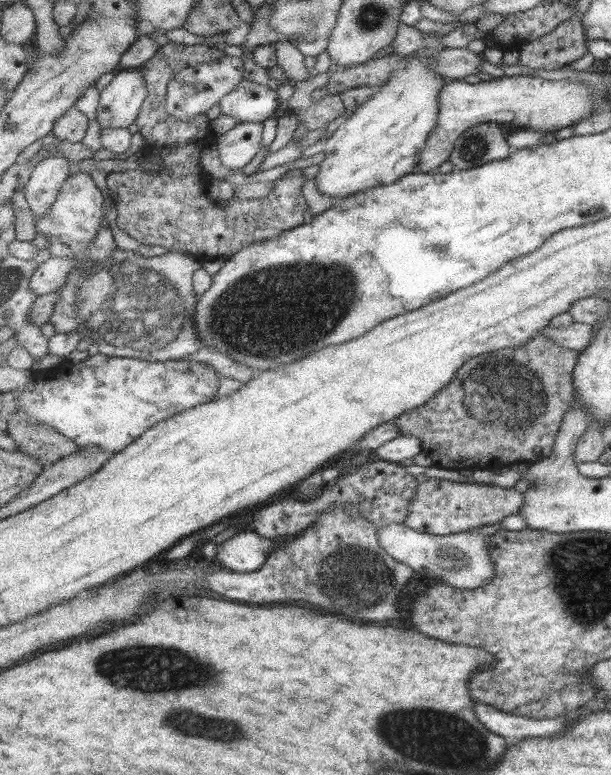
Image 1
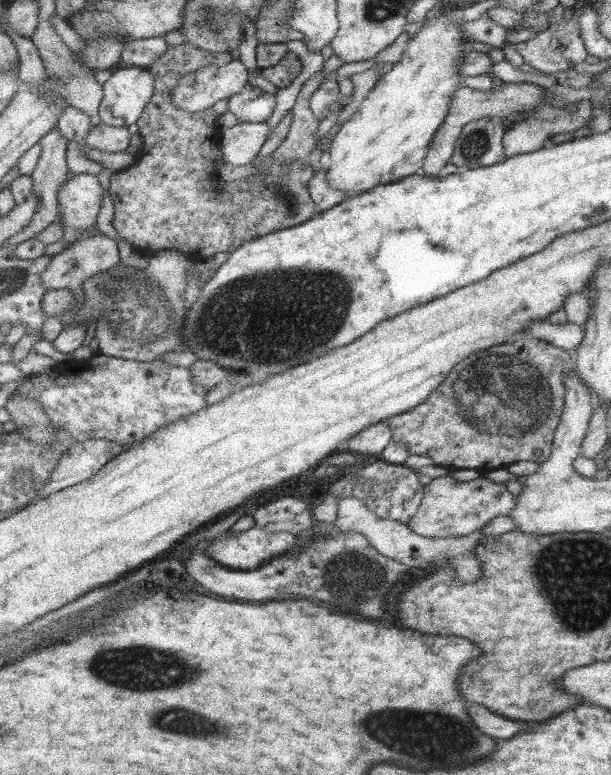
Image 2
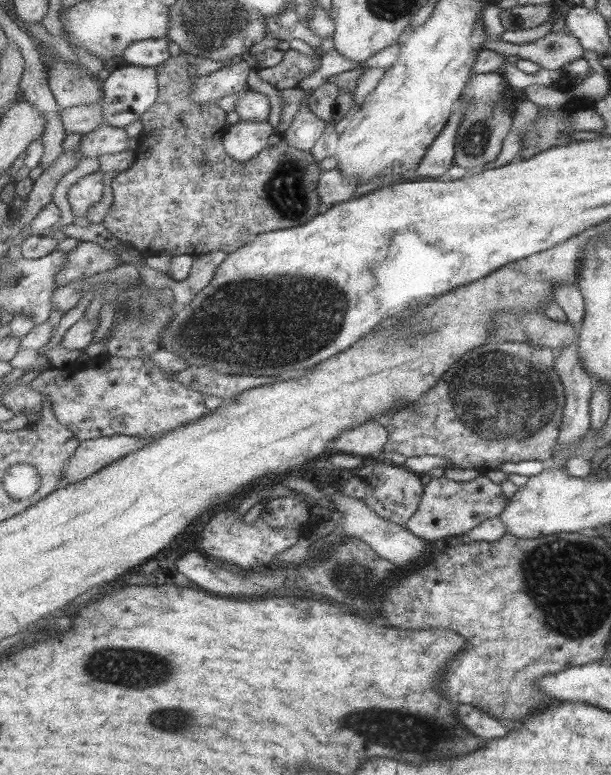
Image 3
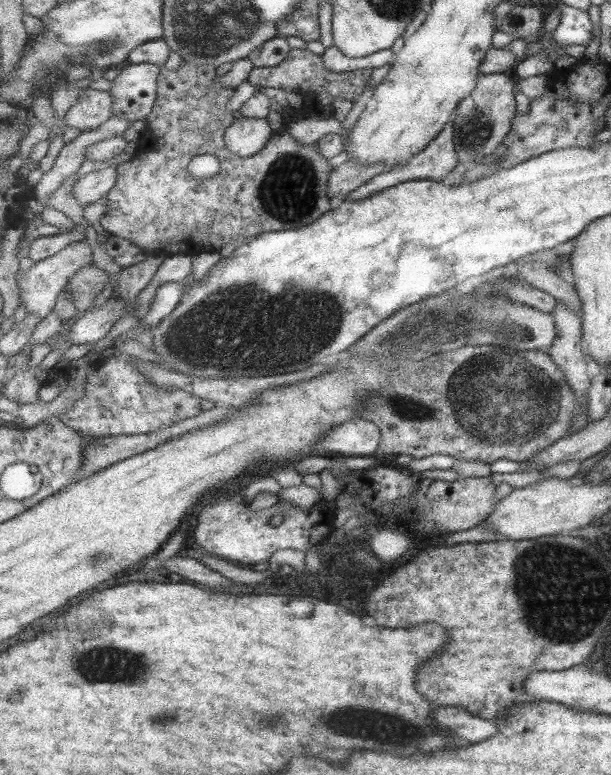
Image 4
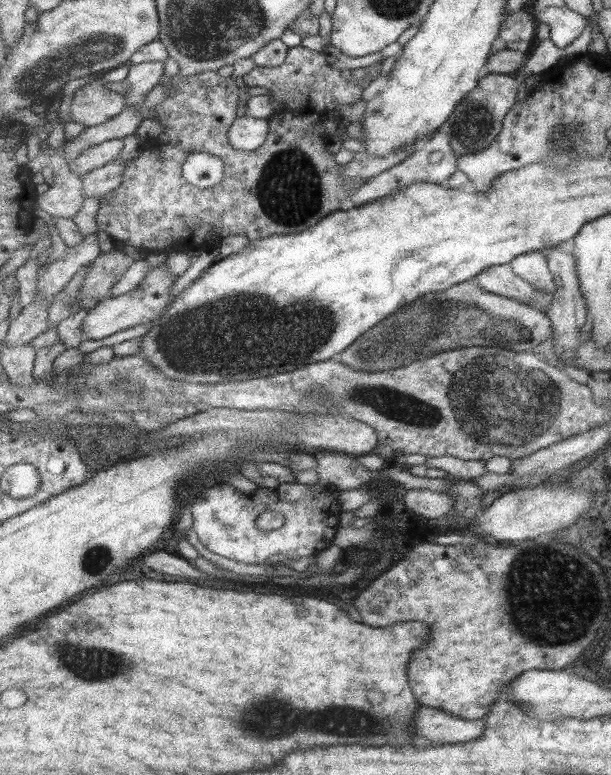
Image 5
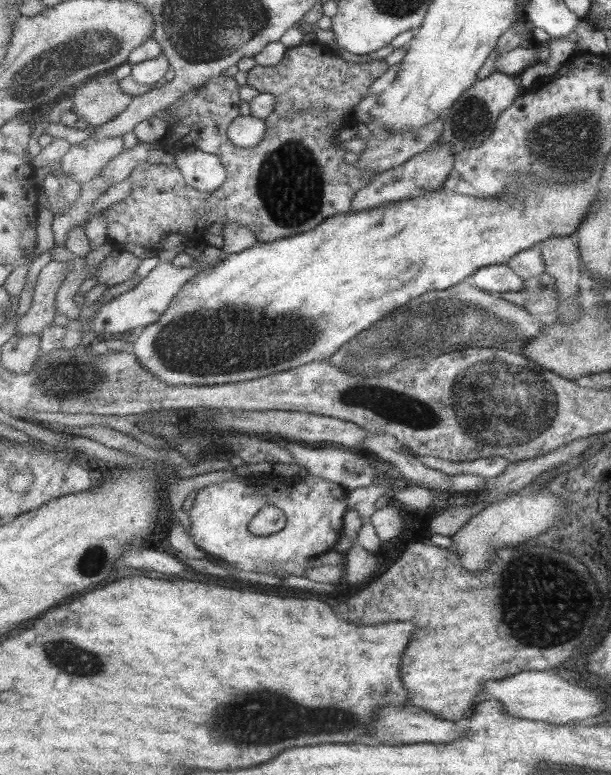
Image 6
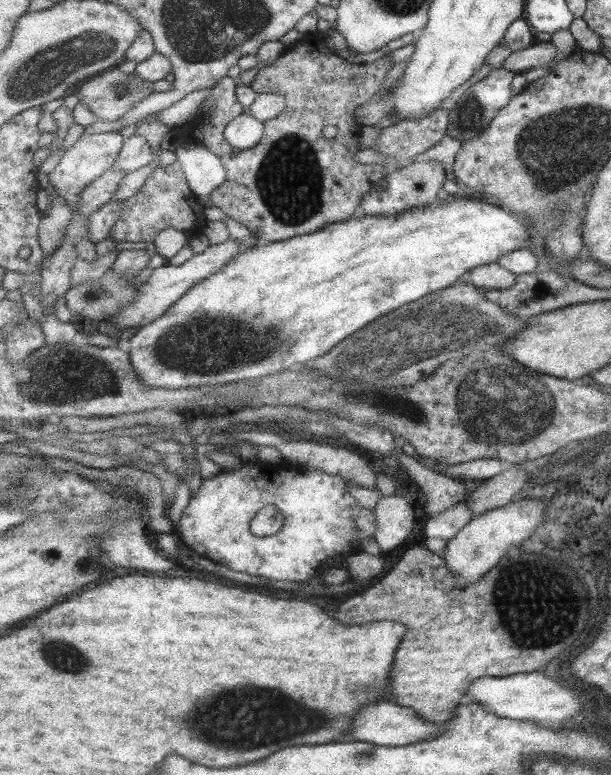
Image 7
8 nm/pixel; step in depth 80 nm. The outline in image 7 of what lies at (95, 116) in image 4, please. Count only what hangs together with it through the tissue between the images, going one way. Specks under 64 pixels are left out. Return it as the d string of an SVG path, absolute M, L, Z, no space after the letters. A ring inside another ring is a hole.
M121 58L113 69L104 71L102 74L93 77L89 82L85 83L79 90L78 96L80 103L86 105L98 120L109 122L112 120L122 120L124 116L129 114L139 103L143 103L145 99L149 99L153 95L153 82L149 80L141 80L135 72L125 74L123 70L119 70L118 66L124 63L126 58Z

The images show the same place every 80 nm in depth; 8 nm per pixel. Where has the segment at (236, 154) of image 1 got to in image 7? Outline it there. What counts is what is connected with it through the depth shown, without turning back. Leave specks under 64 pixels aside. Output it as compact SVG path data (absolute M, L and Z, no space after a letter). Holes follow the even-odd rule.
M240 114L227 124L224 135L235 151L243 151L257 146L264 137L265 129L265 123L253 115Z

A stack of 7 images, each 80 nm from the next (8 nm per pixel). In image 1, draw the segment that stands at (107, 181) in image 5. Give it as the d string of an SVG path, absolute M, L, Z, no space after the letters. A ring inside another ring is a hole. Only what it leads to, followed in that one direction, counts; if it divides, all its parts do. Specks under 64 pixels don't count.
M74 171L61 189L57 202L52 205L50 213L35 220L36 230L48 237L48 249L53 257L84 257L86 248L98 235L99 224L103 218L103 192L93 182L88 173Z

